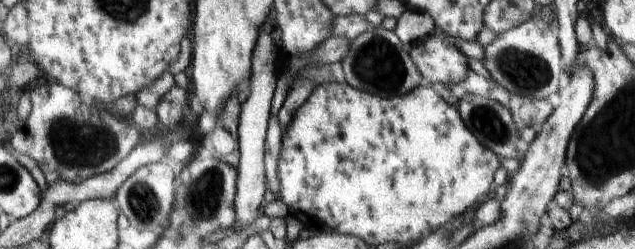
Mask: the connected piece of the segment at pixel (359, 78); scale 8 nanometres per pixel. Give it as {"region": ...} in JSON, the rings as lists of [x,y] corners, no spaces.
{"region":[[[380,22],[377,25],[369,25],[367,29],[360,35],[359,38],[351,40],[349,45],[349,51],[343,59],[341,59],[341,65],[343,67],[343,77],[345,81],[355,89],[359,91],[367,91],[367,93],[375,93],[379,97],[397,97],[413,91],[417,85],[423,82],[415,62],[411,61],[409,57],[409,44],[404,44],[399,40],[399,37],[393,32],[393,30],[387,30],[383,28]]]}

